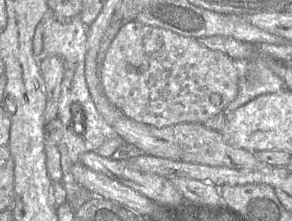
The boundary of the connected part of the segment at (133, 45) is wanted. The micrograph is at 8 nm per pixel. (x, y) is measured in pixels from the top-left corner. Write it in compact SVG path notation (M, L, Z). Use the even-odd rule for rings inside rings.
M136 21L125 22L111 42L101 71L101 82L109 101L130 119L162 128L179 123L205 123L224 113L239 90L240 65L220 51L211 50L198 39Z

